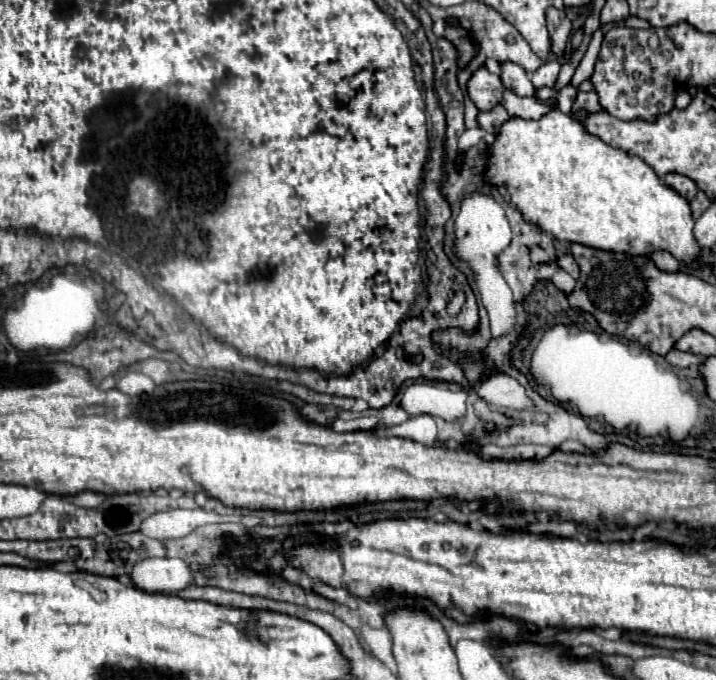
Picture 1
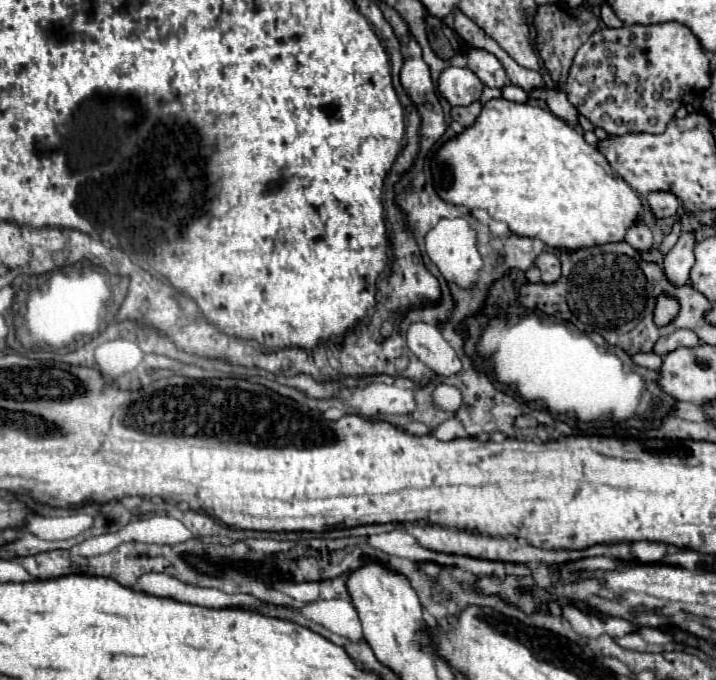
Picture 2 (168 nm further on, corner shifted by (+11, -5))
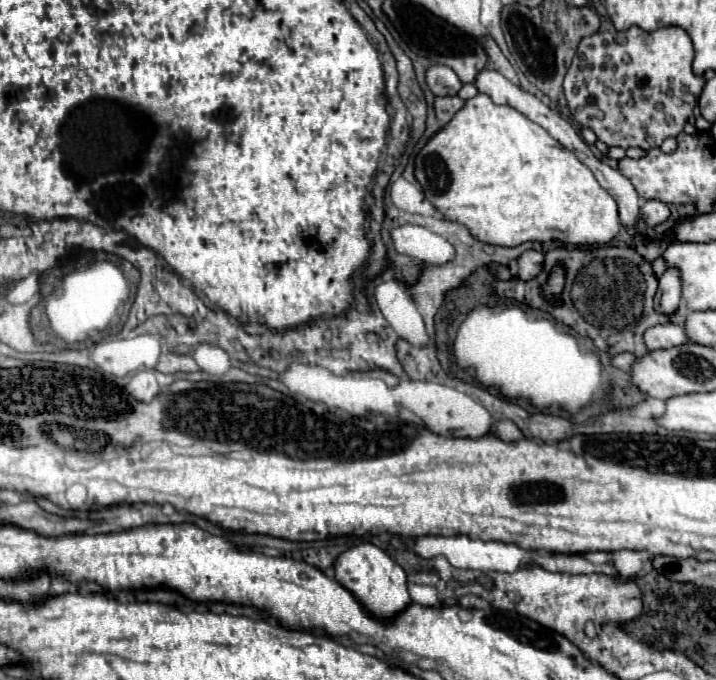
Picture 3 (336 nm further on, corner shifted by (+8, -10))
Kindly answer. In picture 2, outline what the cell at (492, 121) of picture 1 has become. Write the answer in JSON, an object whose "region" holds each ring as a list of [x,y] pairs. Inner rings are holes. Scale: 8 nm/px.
{"region":[[[474,101],[472,105],[466,105],[466,107],[464,107],[464,105],[452,107],[450,115],[452,115],[452,119],[458,121],[462,127],[468,127],[468,125],[474,123],[474,119],[476,119],[478,113],[480,113],[480,109],[482,109],[482,105],[480,105],[478,101]]]}

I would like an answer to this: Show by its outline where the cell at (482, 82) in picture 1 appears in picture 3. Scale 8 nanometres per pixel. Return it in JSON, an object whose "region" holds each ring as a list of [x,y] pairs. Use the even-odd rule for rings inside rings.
{"region":[[[431,66],[427,70],[427,86],[435,96],[457,96],[463,84],[449,66]]]}

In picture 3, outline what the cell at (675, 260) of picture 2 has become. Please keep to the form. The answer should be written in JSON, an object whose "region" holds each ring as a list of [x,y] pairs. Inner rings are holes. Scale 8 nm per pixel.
{"region":[[[671,268],[659,278],[659,290],[655,294],[655,310],[663,314],[671,314],[677,310],[681,302],[681,274],[679,270]]]}

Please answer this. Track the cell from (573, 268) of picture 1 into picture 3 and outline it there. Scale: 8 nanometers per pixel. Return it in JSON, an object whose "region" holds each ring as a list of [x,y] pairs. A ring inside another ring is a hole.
{"region":[[[527,250],[517,262],[519,262],[519,278],[531,280],[543,272],[543,254],[535,250]]]}

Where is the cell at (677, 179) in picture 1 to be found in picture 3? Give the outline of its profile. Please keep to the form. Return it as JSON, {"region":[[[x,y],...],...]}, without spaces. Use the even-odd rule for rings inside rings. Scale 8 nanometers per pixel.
{"region":[[[647,200],[645,204],[641,204],[641,218],[649,224],[649,226],[659,226],[663,224],[667,218],[671,216],[671,210],[665,202],[661,200]]]}

